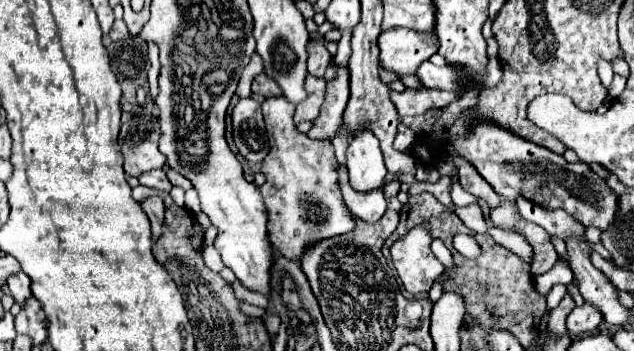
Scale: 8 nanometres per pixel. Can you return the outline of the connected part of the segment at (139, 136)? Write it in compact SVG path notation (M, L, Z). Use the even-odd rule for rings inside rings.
M142 112L126 120L120 128L118 144L124 156L124 170L128 176L164 168L166 156L158 150L160 120L150 112Z

